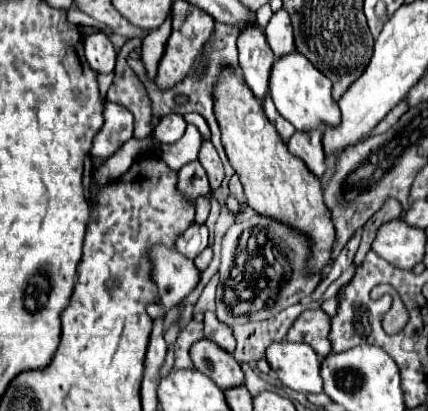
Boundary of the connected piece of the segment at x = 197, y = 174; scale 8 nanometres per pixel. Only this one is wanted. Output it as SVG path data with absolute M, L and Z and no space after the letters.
M197 160L185 164L179 170L179 182L177 182L177 186L191 200L197 200L199 196L209 194L209 182L207 182L205 168Z

